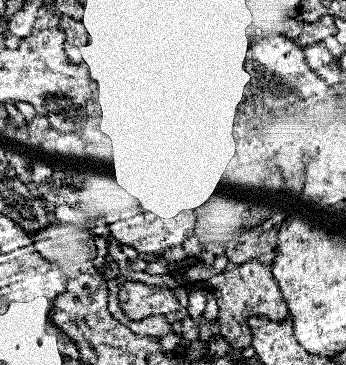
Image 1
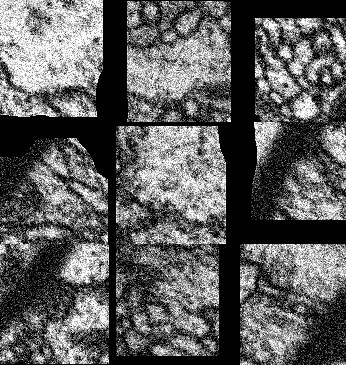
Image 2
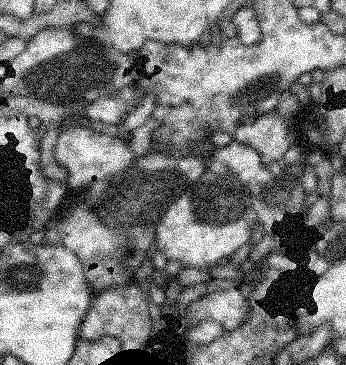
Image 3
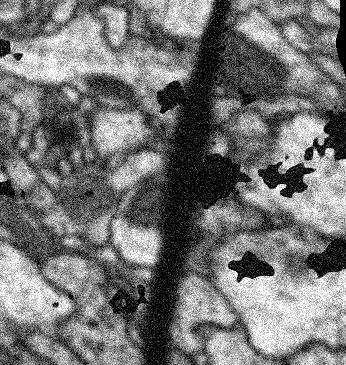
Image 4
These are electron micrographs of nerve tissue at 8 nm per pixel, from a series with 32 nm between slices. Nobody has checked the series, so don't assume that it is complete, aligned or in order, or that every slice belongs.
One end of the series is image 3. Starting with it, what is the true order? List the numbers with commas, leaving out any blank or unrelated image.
3, 1, 4, 2

